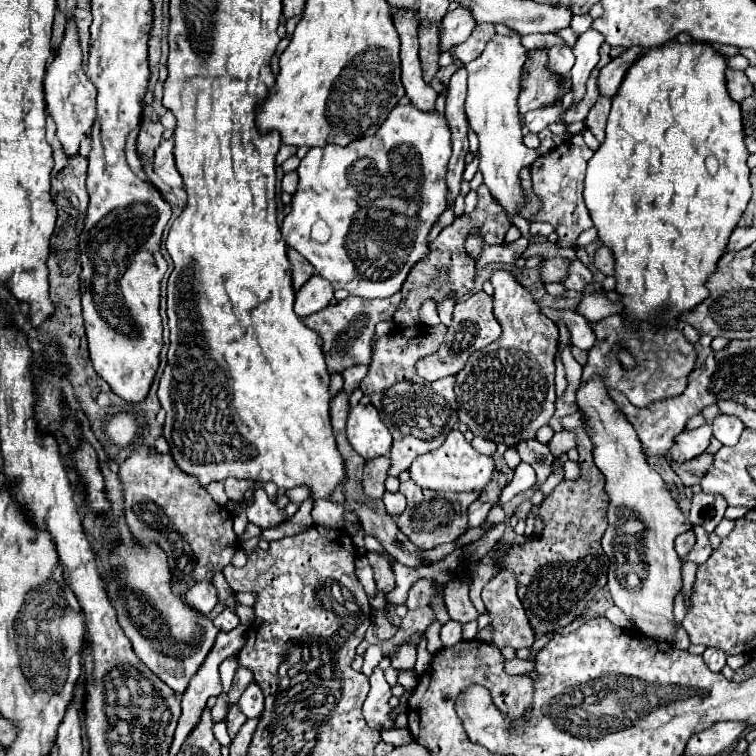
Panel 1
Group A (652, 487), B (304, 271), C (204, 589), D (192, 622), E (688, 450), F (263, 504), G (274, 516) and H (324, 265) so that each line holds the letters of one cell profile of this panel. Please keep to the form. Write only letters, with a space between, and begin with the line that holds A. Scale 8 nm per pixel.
A
B
C
D
E
F G
H

